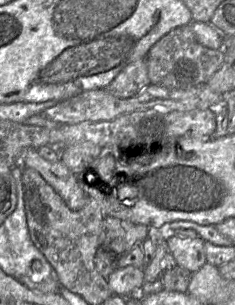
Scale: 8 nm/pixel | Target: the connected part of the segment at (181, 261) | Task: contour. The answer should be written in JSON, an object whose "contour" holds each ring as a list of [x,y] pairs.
{"contour":[[[167,234],[166,246],[177,264],[191,273],[198,271],[206,263],[204,240],[200,237],[179,237]]]}

